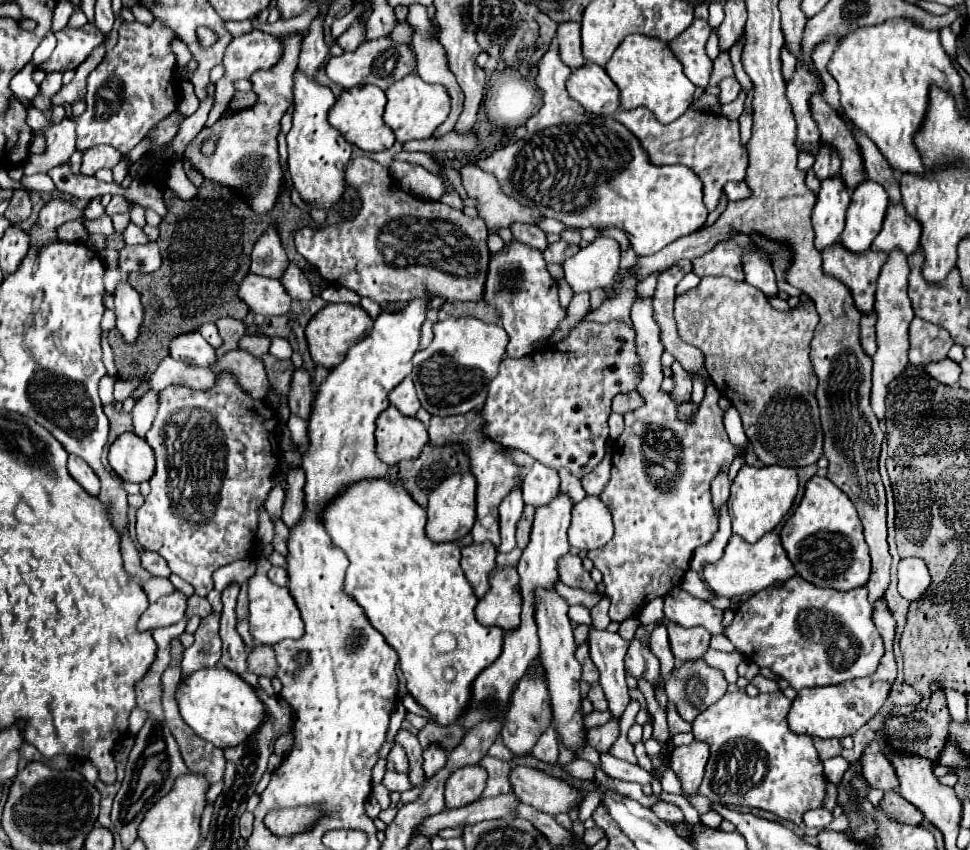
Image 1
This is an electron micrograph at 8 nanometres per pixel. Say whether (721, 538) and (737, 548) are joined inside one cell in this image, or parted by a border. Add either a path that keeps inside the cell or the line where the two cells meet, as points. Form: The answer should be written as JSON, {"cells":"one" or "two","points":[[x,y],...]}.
{"cells":"two","points":[[702,576],[704,564],[717,562],[722,558],[732,534]]}

